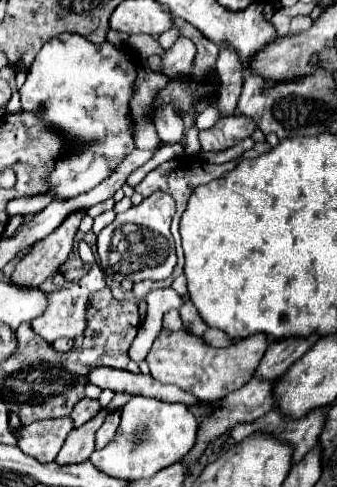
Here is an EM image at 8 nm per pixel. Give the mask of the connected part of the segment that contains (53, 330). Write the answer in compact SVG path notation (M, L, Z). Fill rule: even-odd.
M81 240L78 244L78 252L83 261L92 264L90 271L88 271L78 283L74 283L72 287L46 293L48 307L44 309L44 313L42 313L40 317L36 317L34 321L30 321L32 331L34 331L36 335L40 335L40 337L42 337L44 341L48 341L48 343L56 341L58 337L68 337L68 339L74 339L76 335L80 337L80 333L84 333L84 325L86 325L86 309L88 309L88 303L86 303L86 301L88 301L88 295L90 295L92 291L100 291L100 289L106 287L104 275L102 275L99 265L96 265L90 246Z

